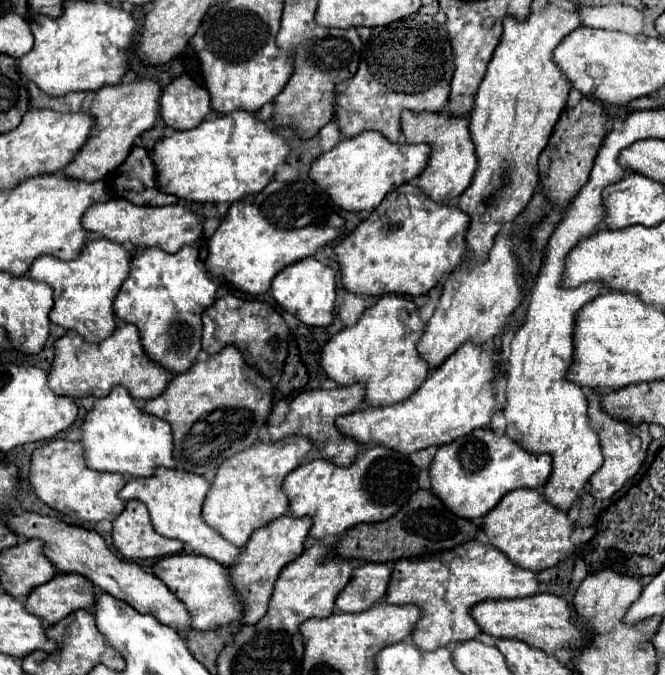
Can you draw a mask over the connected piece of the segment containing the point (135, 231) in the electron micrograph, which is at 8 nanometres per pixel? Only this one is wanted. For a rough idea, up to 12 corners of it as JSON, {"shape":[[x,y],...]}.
{"shape":[[127,198],[91,206],[89,232],[177,252],[203,236],[185,204],[137,206]]}

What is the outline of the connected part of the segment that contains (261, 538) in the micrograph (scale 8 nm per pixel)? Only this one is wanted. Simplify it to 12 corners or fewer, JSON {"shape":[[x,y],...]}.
{"shape":[[309,516],[251,534],[229,568],[247,596],[243,624],[265,616],[283,566],[303,552]]}

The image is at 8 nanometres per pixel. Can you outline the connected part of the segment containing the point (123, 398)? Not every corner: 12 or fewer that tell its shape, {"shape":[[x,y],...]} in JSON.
{"shape":[[125,386],[81,426],[87,466],[153,476],[177,468],[173,430]]}

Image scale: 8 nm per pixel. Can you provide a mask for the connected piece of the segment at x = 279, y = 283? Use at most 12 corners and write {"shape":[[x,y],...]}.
{"shape":[[319,260],[283,268],[275,302],[303,324],[333,322],[337,280]]}

